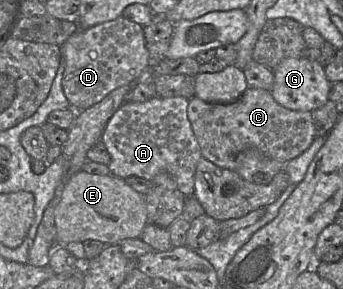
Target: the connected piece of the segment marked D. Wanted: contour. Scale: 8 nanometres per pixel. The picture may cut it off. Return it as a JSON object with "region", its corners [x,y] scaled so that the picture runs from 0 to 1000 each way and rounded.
{"region":[[[359,55],[254,100],[230,100],[175,163],[190,211],[184,315],[207,374],[242,384],[289,356],[329,311],[394,294],[402,263],[434,232],[417,90]]]}

